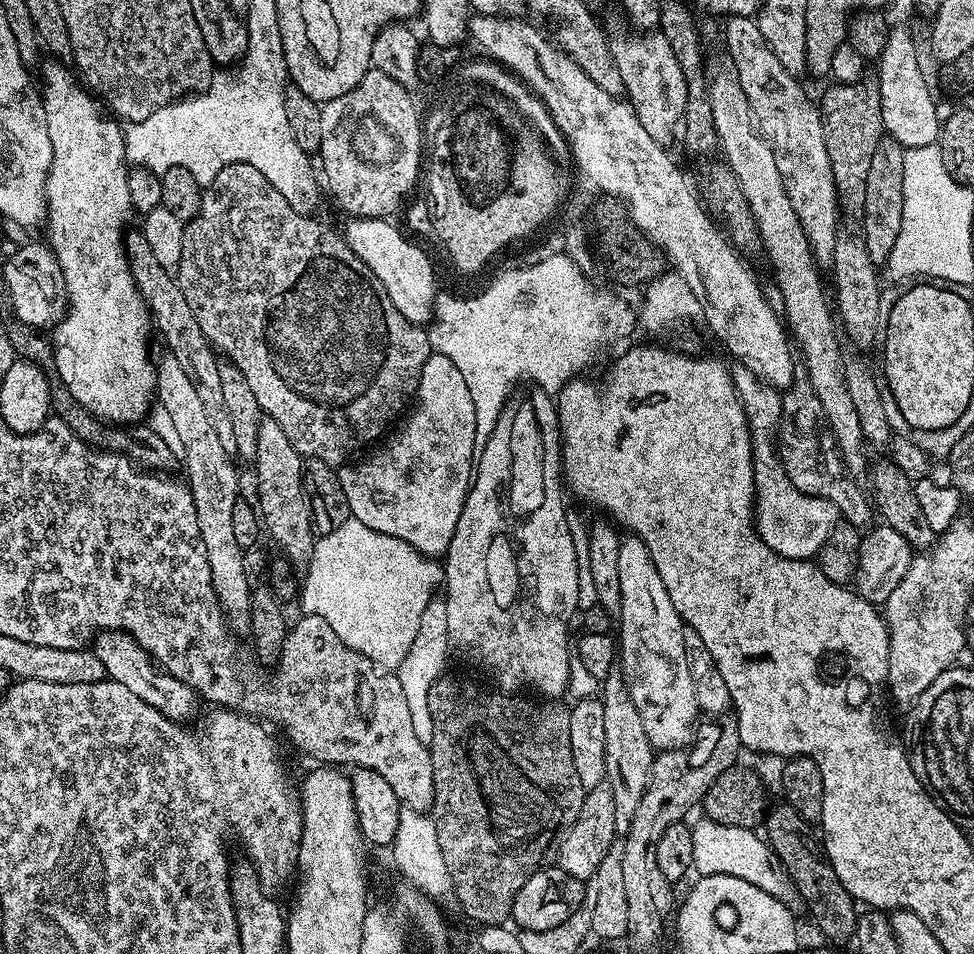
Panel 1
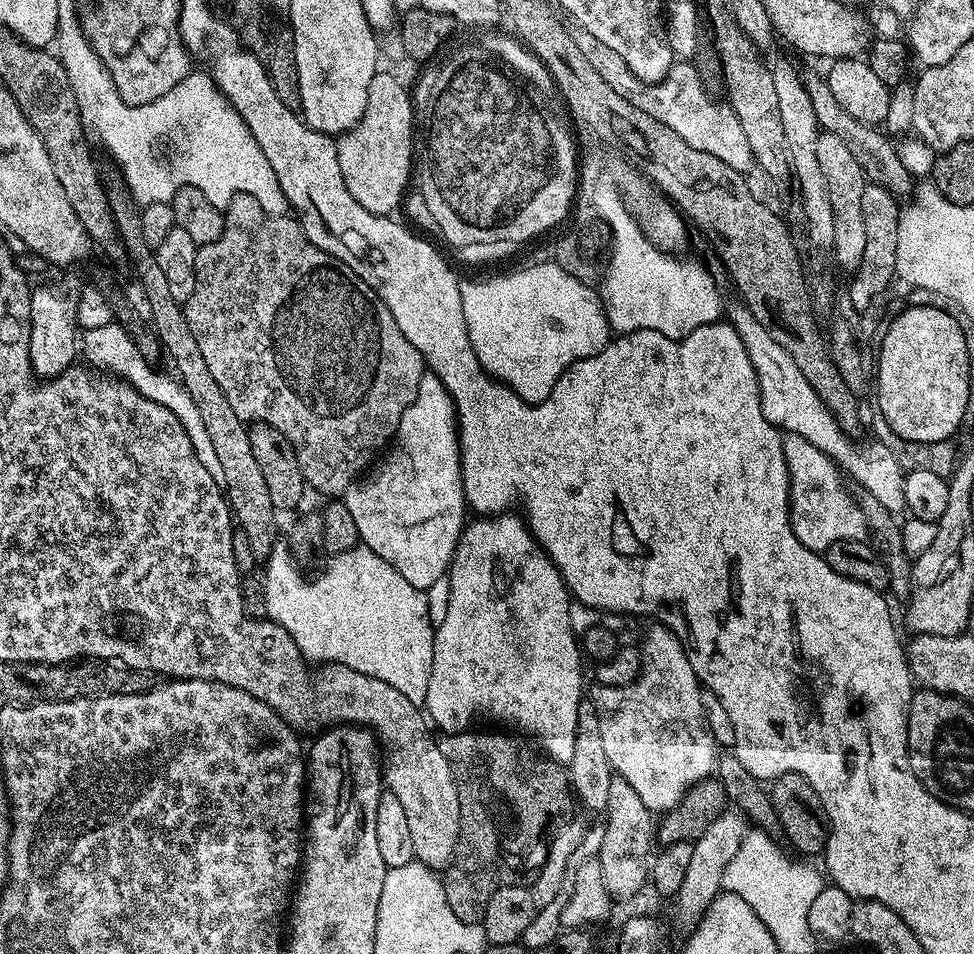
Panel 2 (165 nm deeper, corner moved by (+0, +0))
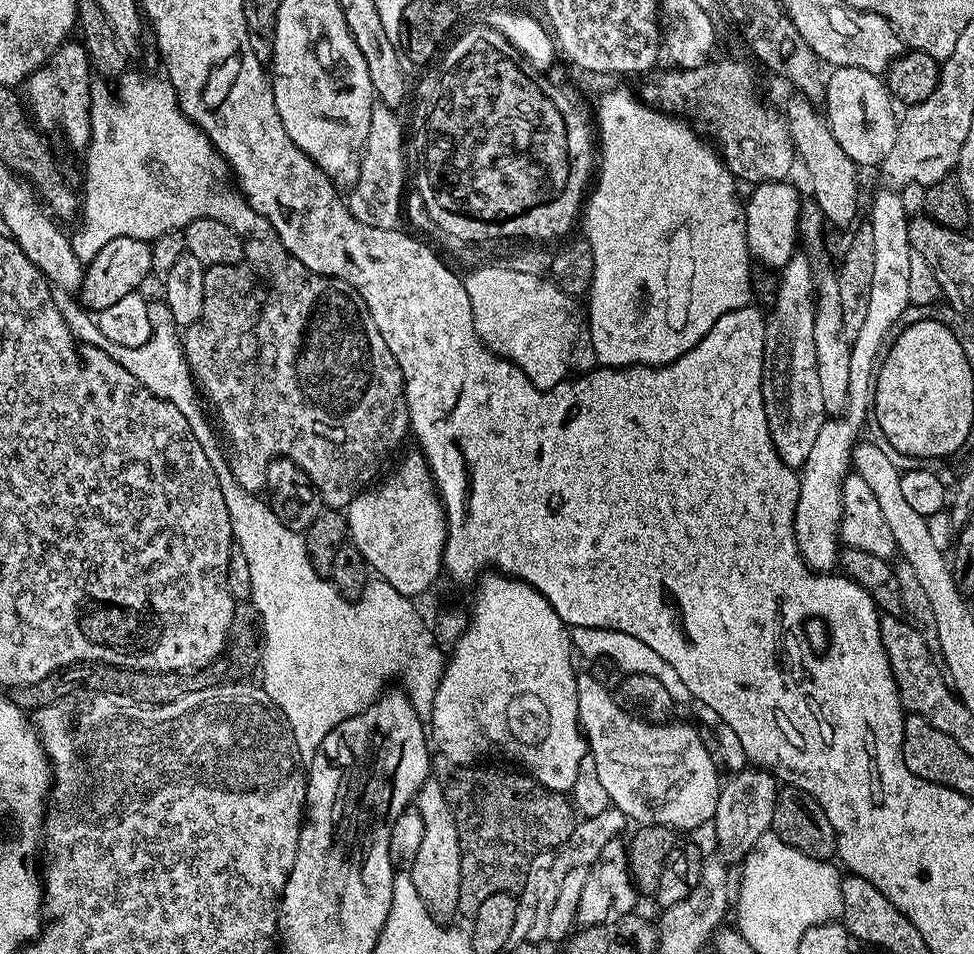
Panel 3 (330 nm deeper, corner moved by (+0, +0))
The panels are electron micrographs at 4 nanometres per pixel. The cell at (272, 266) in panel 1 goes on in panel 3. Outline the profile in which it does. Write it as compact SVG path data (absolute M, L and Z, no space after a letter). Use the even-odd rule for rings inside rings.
M264 234L259 238L252 238L244 245L244 256L237 264L223 264L222 266L207 266L204 270L202 282L202 314L193 324L182 332L182 343L185 362L191 372L195 387L216 407L216 416L232 443L232 449L227 449L226 457L230 470L238 486L247 492L260 494L265 491L266 470L270 461L277 458L292 460L312 480L312 484L320 491L320 499L329 509L344 510L348 503L364 491L377 479L376 471L384 464L384 459L399 446L410 432L408 423L408 407L404 393L404 379L402 370L398 370L398 362L394 362L394 354L390 354L390 346L378 334L378 326L368 313L366 302L344 280L334 276L314 274L298 262L282 246L275 235Z

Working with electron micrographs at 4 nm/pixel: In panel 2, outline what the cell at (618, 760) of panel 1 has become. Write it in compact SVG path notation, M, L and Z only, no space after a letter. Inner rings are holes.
M613 775L606 819L608 821L600 836L598 857L602 862L606 890L612 895L613 901L632 900L643 890L644 884L646 888L650 880L650 857L654 852L654 813L642 803L642 798L638 798L634 790L630 790L622 777Z

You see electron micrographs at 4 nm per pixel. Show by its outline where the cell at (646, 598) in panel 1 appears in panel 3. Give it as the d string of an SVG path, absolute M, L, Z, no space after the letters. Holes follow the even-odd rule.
M591 674L585 675L585 680L577 679L574 687L578 690L578 718L586 737L586 748L592 751L589 753L598 770L598 782L602 782L611 807L629 821L636 820L637 825L657 824L680 834L703 824L711 825L718 806L722 776L716 773L717 761L709 745L708 748L704 745L703 738L688 724L649 722L629 709L621 708L613 693Z

